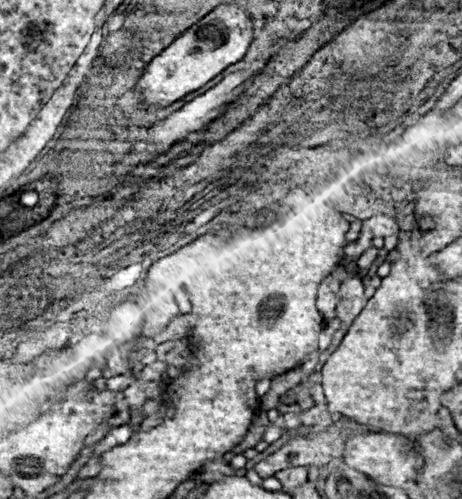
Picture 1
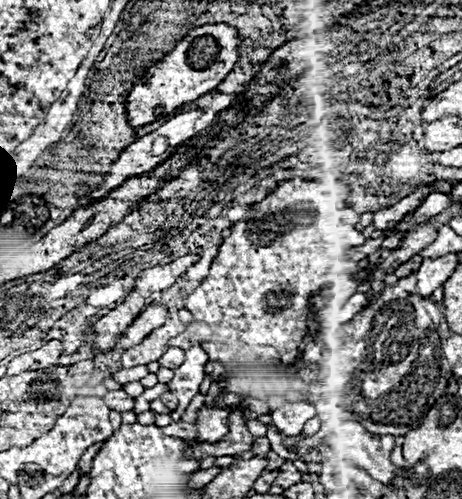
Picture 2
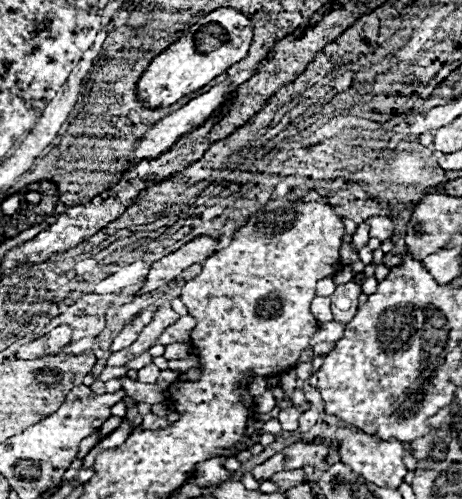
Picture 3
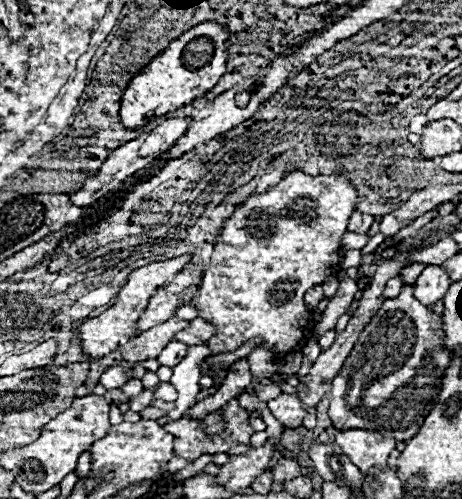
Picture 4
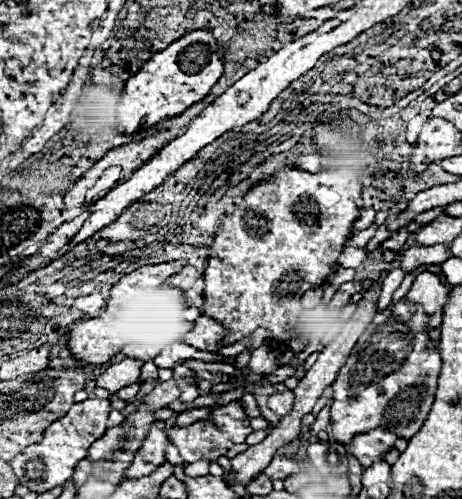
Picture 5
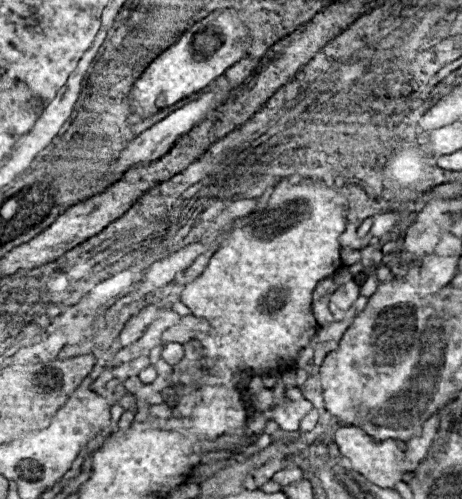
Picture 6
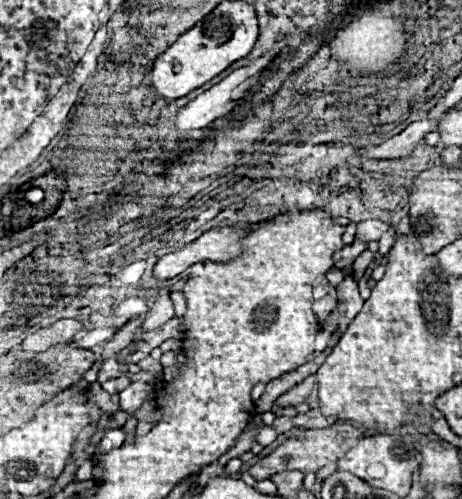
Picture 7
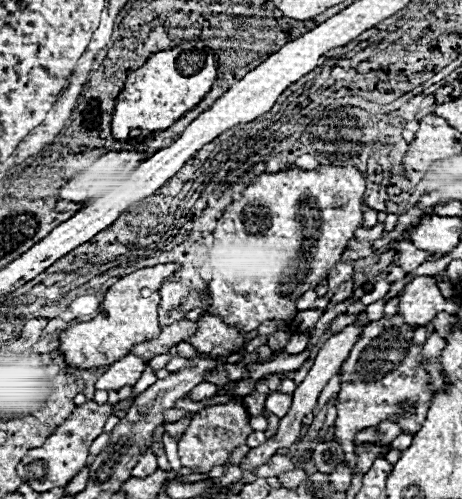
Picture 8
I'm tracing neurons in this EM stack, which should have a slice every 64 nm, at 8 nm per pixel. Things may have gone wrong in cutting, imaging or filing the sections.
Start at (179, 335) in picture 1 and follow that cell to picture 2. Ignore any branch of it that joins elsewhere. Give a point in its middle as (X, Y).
(198, 332)

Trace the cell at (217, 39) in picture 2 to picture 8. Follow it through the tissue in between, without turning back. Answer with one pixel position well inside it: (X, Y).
(155, 96)

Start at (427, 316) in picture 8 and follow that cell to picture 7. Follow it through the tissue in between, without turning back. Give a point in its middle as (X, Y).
(460, 260)

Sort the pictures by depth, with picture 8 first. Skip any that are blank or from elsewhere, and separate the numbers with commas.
8, 5, 4, 2, 6, 3, 1, 7

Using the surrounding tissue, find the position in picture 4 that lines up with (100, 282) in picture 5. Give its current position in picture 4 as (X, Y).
(100, 282)

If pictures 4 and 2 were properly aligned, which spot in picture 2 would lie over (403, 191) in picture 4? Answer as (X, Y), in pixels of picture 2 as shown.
(402, 186)

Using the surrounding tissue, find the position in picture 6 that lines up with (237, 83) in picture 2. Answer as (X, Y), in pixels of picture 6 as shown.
(236, 78)

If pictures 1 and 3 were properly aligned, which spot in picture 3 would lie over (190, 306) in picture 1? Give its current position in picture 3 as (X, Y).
(186, 309)

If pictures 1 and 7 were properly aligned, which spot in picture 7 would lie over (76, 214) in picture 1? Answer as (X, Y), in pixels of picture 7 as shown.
(81, 211)

